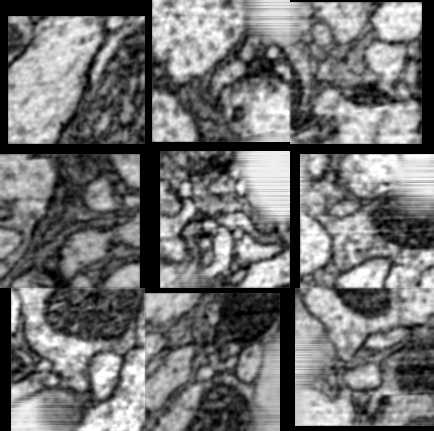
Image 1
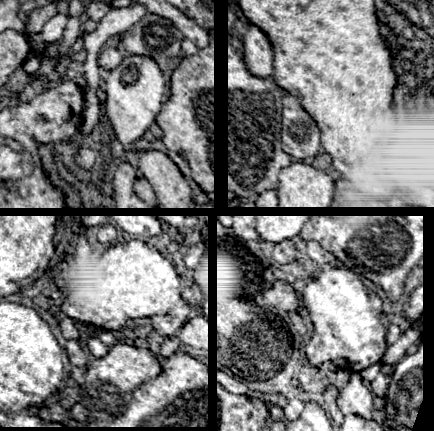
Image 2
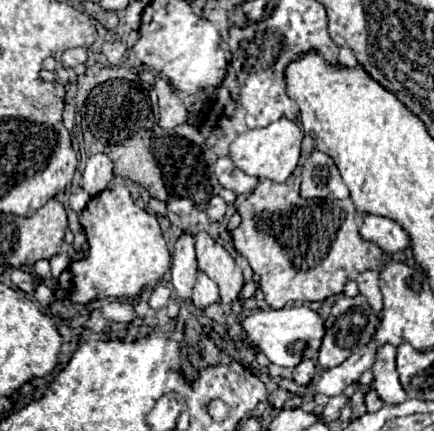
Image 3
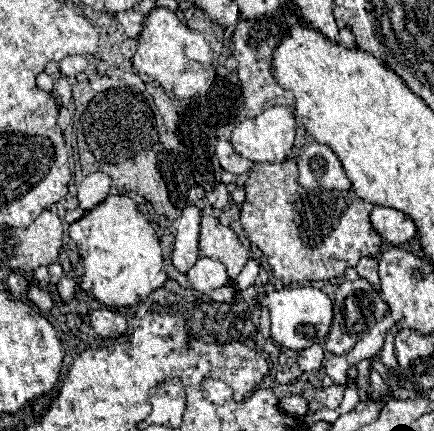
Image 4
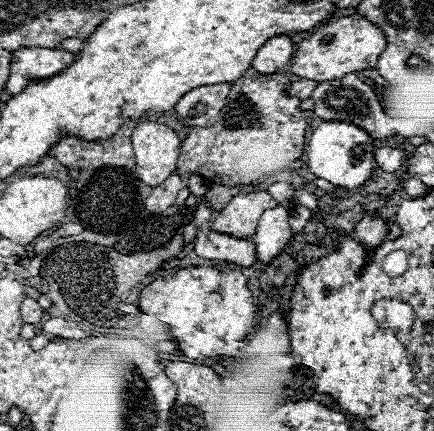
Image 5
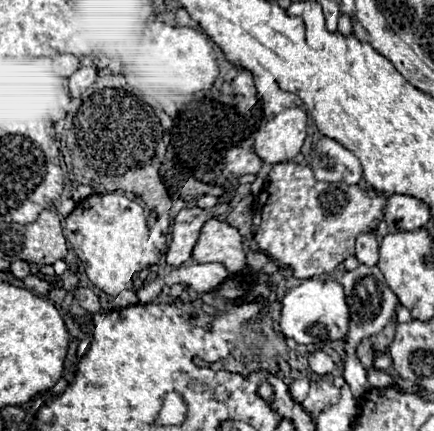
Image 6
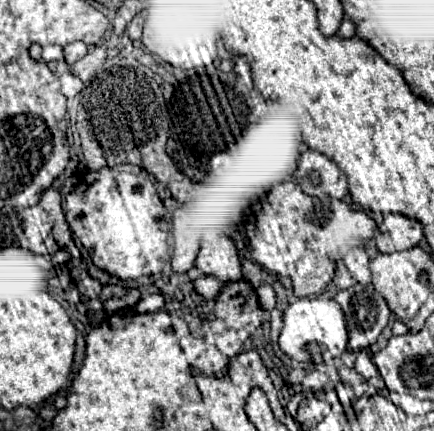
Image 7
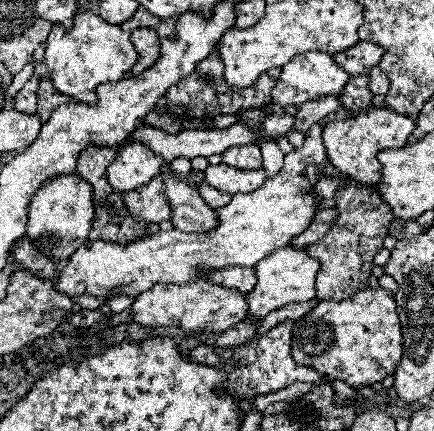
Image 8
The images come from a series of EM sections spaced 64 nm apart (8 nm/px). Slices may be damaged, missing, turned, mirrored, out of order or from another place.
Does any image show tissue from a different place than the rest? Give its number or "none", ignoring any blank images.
8

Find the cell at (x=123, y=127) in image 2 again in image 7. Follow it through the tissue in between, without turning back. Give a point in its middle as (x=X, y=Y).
(x=314, y=330)

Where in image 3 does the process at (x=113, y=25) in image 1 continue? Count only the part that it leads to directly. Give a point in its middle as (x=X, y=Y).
(x=347, y=59)

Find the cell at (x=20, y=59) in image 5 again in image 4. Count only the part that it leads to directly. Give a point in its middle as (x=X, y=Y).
(x=313, y=1)

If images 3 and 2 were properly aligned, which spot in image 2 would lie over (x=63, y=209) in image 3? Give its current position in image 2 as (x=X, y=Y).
(x=157, y=356)

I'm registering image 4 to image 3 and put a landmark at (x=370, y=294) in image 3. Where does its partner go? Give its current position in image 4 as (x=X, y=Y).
(x=371, y=284)

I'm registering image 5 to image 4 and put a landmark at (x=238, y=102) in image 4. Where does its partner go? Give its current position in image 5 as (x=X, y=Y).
(x=117, y=177)

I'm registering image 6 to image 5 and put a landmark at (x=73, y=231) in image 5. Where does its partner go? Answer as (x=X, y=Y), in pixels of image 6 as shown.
(x=167, y=115)

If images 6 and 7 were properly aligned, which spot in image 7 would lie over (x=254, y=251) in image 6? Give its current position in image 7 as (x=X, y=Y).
(x=249, y=265)

